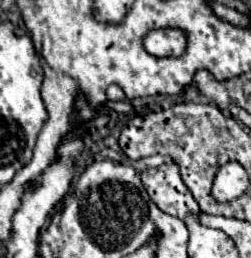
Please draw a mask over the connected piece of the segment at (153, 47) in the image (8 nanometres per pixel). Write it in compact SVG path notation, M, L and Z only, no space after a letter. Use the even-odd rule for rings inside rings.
M177 27L153 29L143 37L143 47L155 57L181 57L187 47L187 35Z

